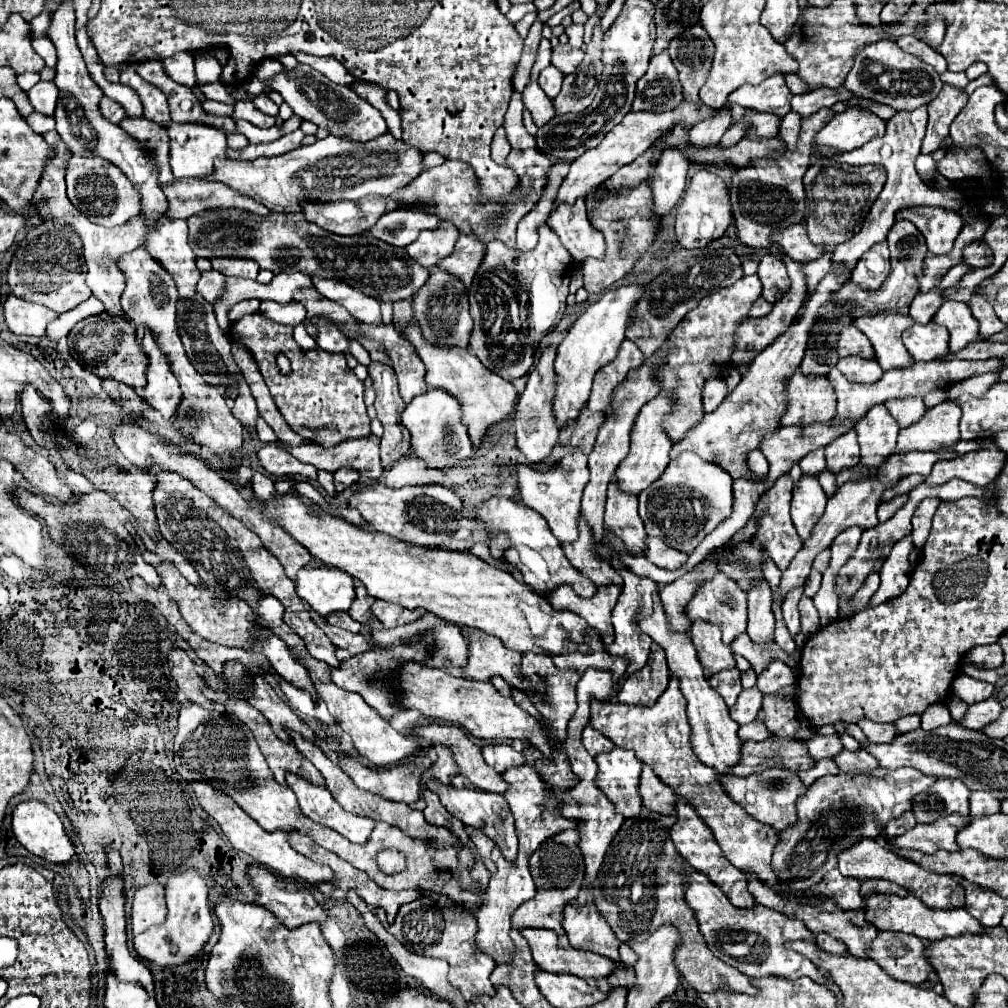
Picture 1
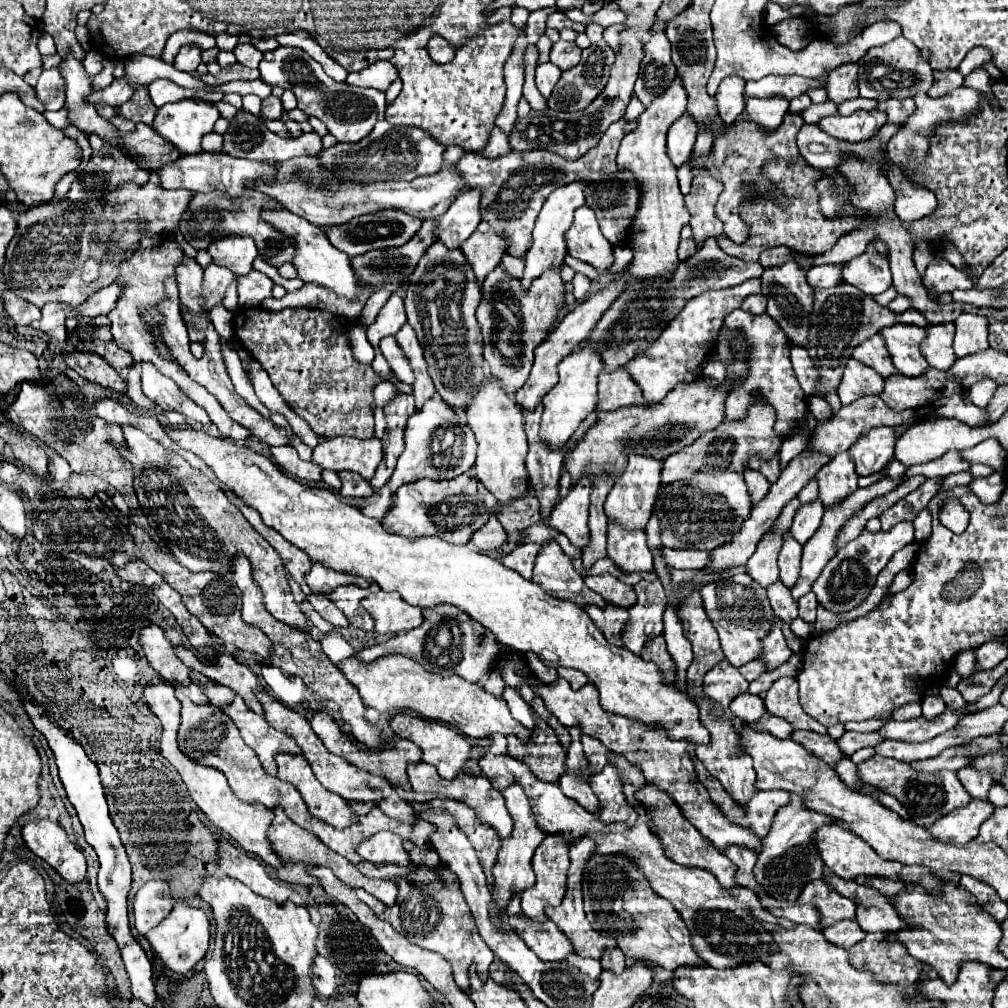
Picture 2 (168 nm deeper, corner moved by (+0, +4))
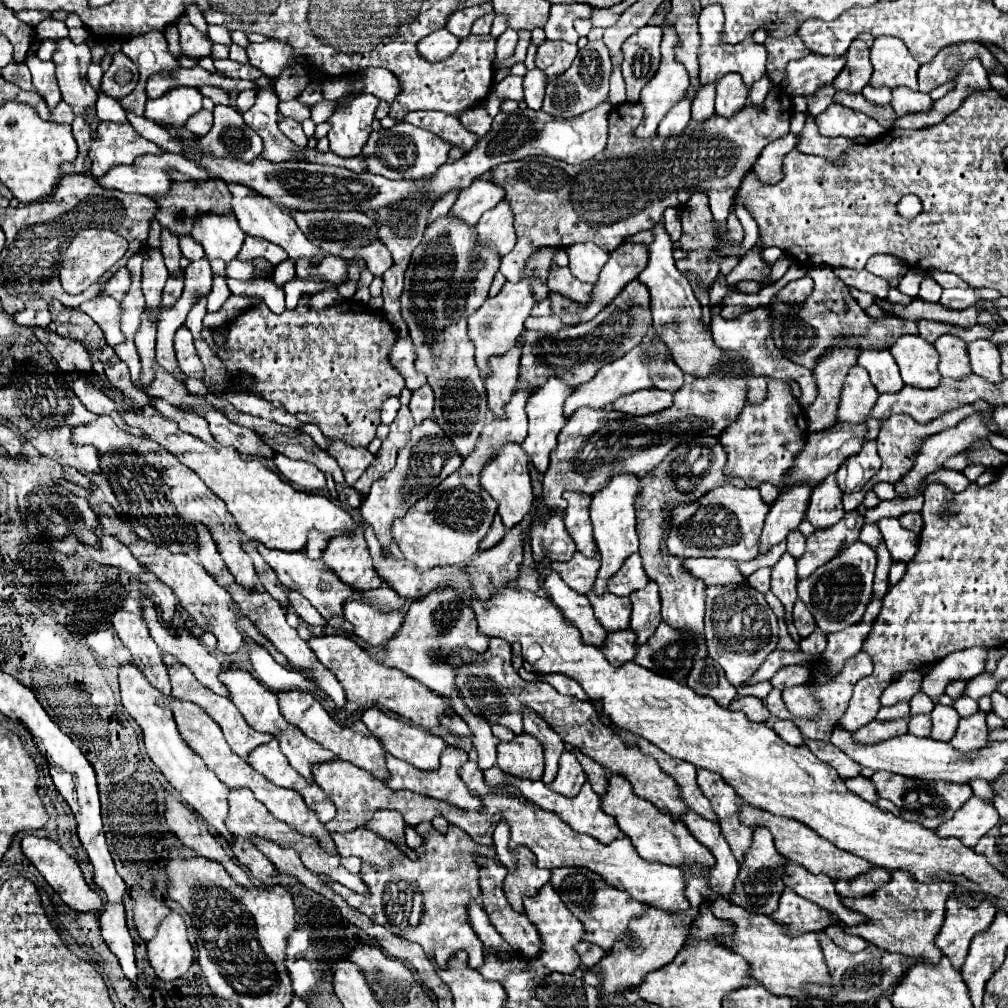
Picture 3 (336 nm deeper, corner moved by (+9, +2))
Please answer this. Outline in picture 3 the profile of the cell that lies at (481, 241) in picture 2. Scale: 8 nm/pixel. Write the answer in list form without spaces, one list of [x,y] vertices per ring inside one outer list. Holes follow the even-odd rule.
[[[502,199],[494,209],[486,211],[480,217],[476,229],[478,229],[478,239],[484,245],[496,245],[500,255],[506,255],[516,245],[514,215],[506,199]]]

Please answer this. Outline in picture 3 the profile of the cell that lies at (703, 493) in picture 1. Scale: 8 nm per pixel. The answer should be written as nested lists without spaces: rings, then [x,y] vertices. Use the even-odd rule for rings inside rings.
[[[722,485],[712,493],[704,495],[698,503],[672,509],[672,527],[668,535],[668,551],[678,557],[720,557],[734,561],[752,561],[758,555],[760,535],[770,505],[766,505],[758,489],[738,489]],[[716,513],[716,515],[714,515]],[[706,517],[710,517],[706,521]]]

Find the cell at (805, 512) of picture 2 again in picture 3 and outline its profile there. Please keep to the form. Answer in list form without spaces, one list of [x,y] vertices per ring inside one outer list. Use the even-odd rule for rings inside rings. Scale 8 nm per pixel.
[[[792,531],[788,537],[788,553],[794,557],[794,559],[800,559],[806,551],[806,537],[800,533],[800,531]]]

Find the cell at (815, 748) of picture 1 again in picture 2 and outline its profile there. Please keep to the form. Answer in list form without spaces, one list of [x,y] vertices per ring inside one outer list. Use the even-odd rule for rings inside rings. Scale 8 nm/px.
[[[845,731],[843,737],[837,739],[837,747],[841,749],[843,755],[851,757],[857,749],[861,747],[873,747],[877,743],[881,743],[883,737],[877,733],[855,733],[855,731]]]

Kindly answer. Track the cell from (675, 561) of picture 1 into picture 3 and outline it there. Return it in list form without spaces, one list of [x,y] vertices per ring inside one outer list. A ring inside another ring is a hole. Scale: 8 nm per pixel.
[[[684,559],[684,567],[706,585],[742,585],[746,581],[732,559]]]

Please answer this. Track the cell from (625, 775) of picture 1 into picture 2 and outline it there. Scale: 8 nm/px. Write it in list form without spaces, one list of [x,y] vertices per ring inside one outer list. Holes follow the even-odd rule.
[[[607,763],[601,773],[591,777],[591,787],[593,787],[593,793],[599,795],[599,801],[601,801],[603,823],[621,821],[621,823],[633,825],[637,821],[637,811],[627,803],[619,769],[613,763]]]

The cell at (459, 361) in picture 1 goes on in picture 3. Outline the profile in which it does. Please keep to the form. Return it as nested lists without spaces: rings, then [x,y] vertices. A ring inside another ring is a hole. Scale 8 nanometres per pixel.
[[[516,443],[504,445],[502,453],[494,457],[480,475],[482,487],[492,495],[494,501],[498,501],[498,515],[502,517],[502,523],[512,529],[518,525],[528,513],[532,513],[534,505],[534,491],[532,491],[532,481],[530,481],[530,471],[528,471],[528,455],[524,449]]]

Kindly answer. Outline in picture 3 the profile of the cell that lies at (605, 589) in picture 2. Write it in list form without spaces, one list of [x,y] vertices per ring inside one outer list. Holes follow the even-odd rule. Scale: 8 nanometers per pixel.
[[[588,593],[588,599],[594,607],[596,619],[608,633],[624,631],[630,627],[632,605],[628,597],[616,597],[612,593],[606,593],[604,597],[596,597],[596,593]]]

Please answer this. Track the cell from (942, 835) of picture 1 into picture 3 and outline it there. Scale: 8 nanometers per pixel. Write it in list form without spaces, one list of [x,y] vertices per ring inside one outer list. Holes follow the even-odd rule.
[[[970,797],[956,813],[952,821],[940,825],[940,837],[956,837],[966,847],[974,847],[980,837],[984,837],[998,823],[998,811],[994,809],[994,801]]]

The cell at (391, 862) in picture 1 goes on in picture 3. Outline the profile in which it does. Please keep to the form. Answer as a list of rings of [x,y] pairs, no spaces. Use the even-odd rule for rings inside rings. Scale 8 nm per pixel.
[[[420,823],[414,828],[424,839],[424,843],[416,849],[416,853],[424,853],[418,855],[418,859],[408,859],[392,841],[378,837],[368,829],[332,833],[341,857],[356,855],[362,859],[362,881],[366,883],[370,895],[362,897],[354,891],[348,891],[340,883],[332,883],[330,887],[354,909],[360,907],[362,913],[366,911],[372,921],[386,927],[394,935],[420,943],[426,955],[432,957],[438,967],[444,967],[454,951],[464,949],[468,953],[470,967],[478,969],[484,963],[484,945],[476,937],[468,919],[468,905],[480,895],[480,867],[476,865],[474,857],[496,857],[496,851],[494,847],[476,845],[462,829],[456,829],[454,825],[450,825],[446,835],[436,831],[432,823]]]

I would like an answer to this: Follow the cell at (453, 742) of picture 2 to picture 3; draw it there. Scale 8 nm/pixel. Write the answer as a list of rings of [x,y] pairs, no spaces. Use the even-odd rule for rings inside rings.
[[[376,707],[364,709],[364,713],[362,713],[360,719],[362,719],[362,723],[368,727],[368,731],[370,731],[376,739],[380,739],[382,747],[384,747],[390,755],[394,755],[396,759],[402,759],[402,761],[406,761],[406,763],[412,763],[414,767],[418,767],[418,769],[422,769],[422,771],[436,769],[436,765],[440,763],[440,753],[444,751],[446,743],[444,743],[438,735],[434,735],[434,733],[430,733],[430,731],[426,731],[426,729],[420,729],[420,727],[416,727],[416,725],[404,723],[404,721],[398,719],[398,717],[390,717],[390,715],[382,713],[382,711],[376,709]]]

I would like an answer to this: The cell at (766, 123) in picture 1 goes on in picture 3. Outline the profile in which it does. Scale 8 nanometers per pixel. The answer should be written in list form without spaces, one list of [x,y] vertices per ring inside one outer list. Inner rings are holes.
[[[764,75],[760,81],[756,81],[756,85],[750,87],[750,95],[748,95],[748,101],[754,103],[754,105],[760,105],[766,95],[768,95],[768,89],[770,89],[770,79],[768,75]]]

